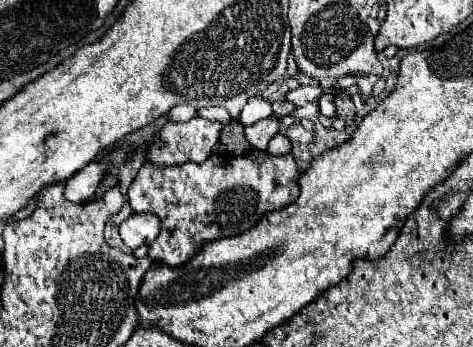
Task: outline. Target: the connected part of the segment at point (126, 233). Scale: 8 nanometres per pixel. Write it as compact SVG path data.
M131 213L121 223L121 239L133 251L141 245L151 245L161 231L159 217L153 213Z

